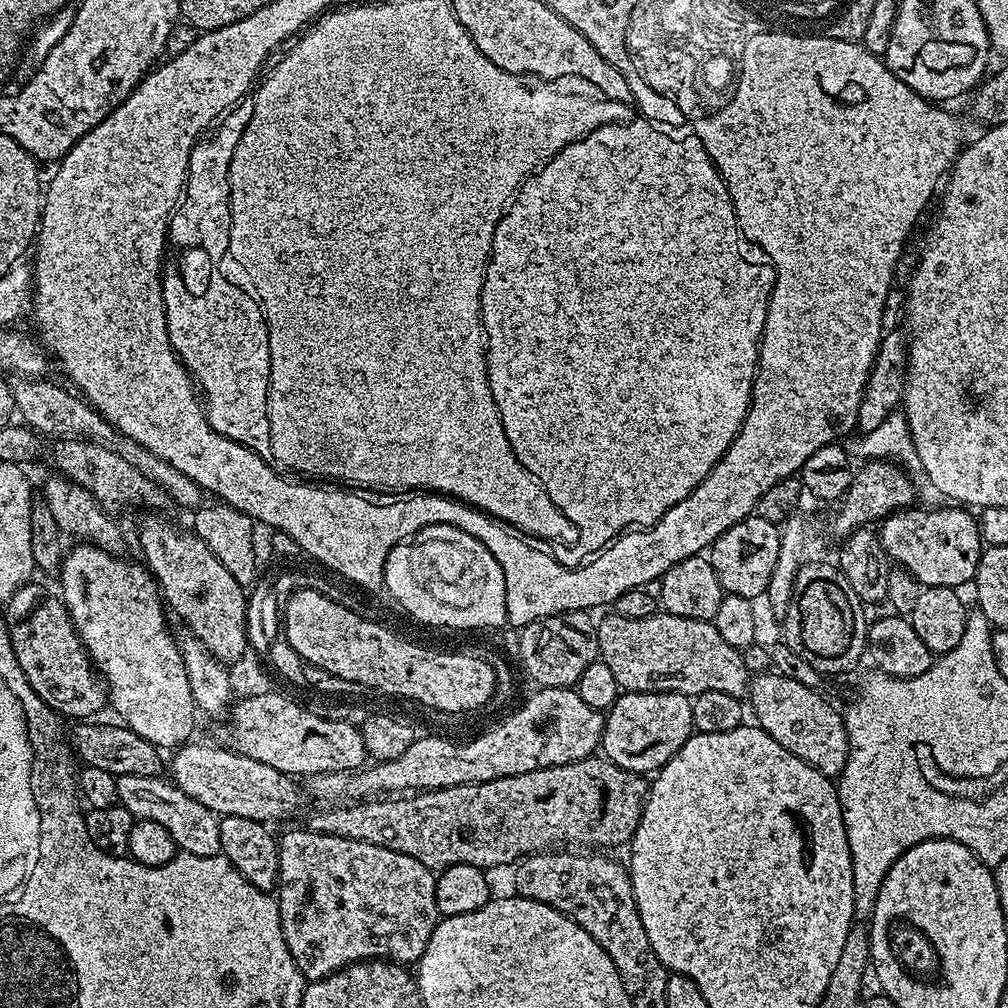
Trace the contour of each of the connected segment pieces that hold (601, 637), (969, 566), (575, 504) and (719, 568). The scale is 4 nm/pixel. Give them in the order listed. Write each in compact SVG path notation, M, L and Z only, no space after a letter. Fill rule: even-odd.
M657 610L650 618L622 618L615 614L607 614L596 624L596 637L598 638L598 650L600 651L600 659L606 662L606 666L610 666L611 672L614 673L614 682L618 682L618 686L624 692L677 692L689 698L709 692L710 690L718 690L722 694L730 694L737 698L744 698L748 695L748 685L750 683L750 674L746 670L746 662L744 661L743 651L734 646L730 646L730 642L726 642L726 638L722 638L722 634L718 634L715 623L710 620L695 620L694 618L682 618L681 616L671 616L670 613L663 610Z
M960 506L936 508L933 512L923 512L916 507L893 512L891 516L885 516L879 525L878 535L889 561L906 569L926 588L960 590L963 584L971 585L976 579L982 551L977 517Z
M634 118L629 123L607 124L599 127L578 142L564 147L554 158L548 160L543 166L536 169L512 197L509 205L500 217L498 226L494 230L492 239L492 254L488 258L488 268L484 272L484 285L480 295L480 317L484 323L484 335L488 345L488 381L490 382L490 394L494 394L494 406L498 406L498 414L502 418L502 430L506 430L506 438L510 442L513 454L518 458L521 466L531 474L550 494L550 502L570 518L579 534L577 547L585 548L585 557L596 555L597 548L606 548L617 536L624 535L629 530L651 528L661 520L663 516L678 502L682 502L695 490L714 470L714 466L726 454L726 450L734 442L734 438L740 432L742 422L746 418L748 408L752 405L752 382L756 379L756 370L760 359L760 337L764 335L764 323L768 313L768 301L772 298L772 286L776 282L775 271L771 267L763 268L755 264L748 257L749 249L740 234L740 224L736 220L736 211L732 205L732 199L728 193L728 187L724 179L716 171L716 165L712 163L703 142L694 134L688 134L684 140L666 134L656 128L652 123L640 118Z
M753 514L730 526L730 530L713 542L707 558L714 566L714 574L718 574L718 582L727 595L752 601L756 595L766 592L777 561L779 540L780 528L766 522L766 518Z

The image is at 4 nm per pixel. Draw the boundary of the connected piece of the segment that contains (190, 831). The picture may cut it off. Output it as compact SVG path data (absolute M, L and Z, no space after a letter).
M120 775L116 781L120 805L130 811L133 819L161 823L174 838L179 851L199 856L215 856L220 852L221 817L202 806L202 802L194 802L194 798L187 796L176 784L160 776L148 775Z

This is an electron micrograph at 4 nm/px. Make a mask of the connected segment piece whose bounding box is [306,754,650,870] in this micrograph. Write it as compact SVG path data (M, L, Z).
M593 754L578 762L570 762L562 766L539 768L538 770L530 770L526 774L514 774L506 778L494 778L490 782L420 790L415 794L405 795L403 798L372 798L367 802L344 802L339 806L324 806L321 807L324 808L321 812L312 812L309 814L306 828L307 831L326 834L327 836L350 838L351 840L365 840L374 846L389 848L395 852L406 854L410 858L418 858L418 862L422 862L422 866L433 870L443 870L450 866L458 866L459 864L469 864L470 866L478 866L485 870L493 870L492 868L500 868L503 864L509 864L509 866L515 865L517 861L529 854L551 849L553 846L559 845L556 844L559 840L565 840L568 843L565 845L568 846L588 846L584 844L593 844L596 847L593 849L596 850L612 850L608 848L616 848L619 844L627 845L632 839L634 830L638 830L638 822L642 818L644 804L648 801L649 787L650 780L647 775L639 772L631 772L614 762L610 762L603 755Z

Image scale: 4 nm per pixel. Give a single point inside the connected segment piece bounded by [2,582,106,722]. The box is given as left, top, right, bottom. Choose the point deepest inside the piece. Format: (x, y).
(44, 639)

